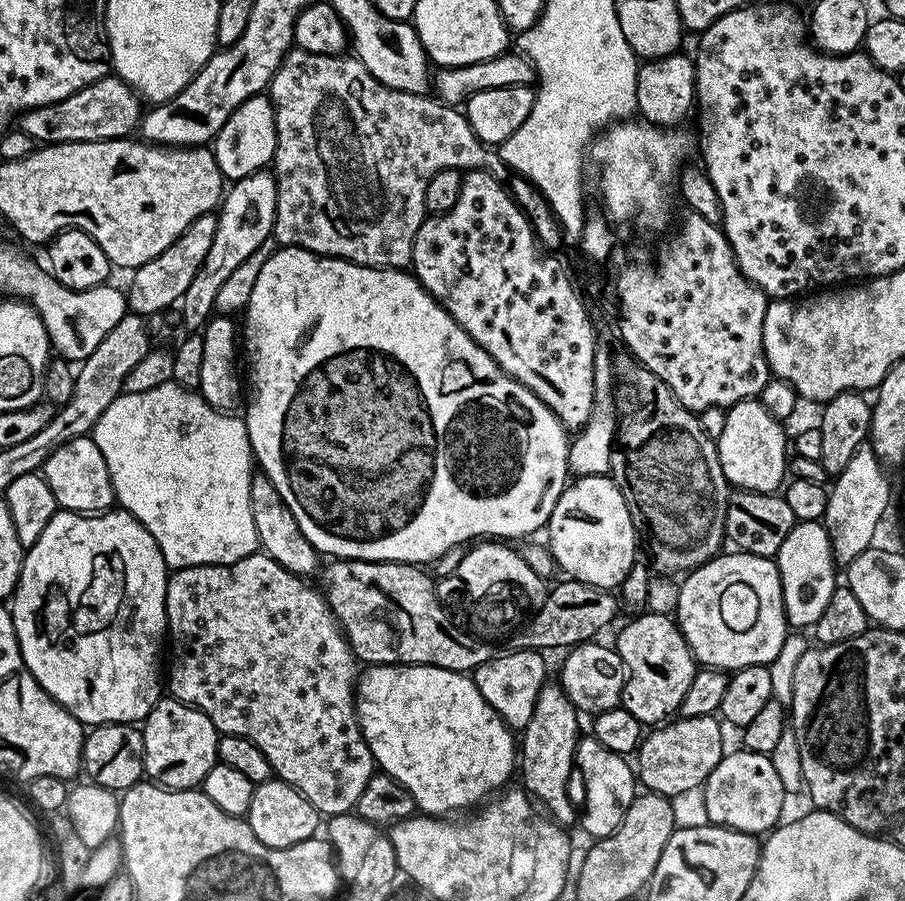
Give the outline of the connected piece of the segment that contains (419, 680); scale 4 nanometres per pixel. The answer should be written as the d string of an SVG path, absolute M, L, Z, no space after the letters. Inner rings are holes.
M373 664L365 667L359 673L354 695L356 697L356 716L360 720L362 734L372 751L375 767L379 771L385 772L387 776L394 777L412 795L417 809L423 815L444 818L449 814L460 814L465 810L475 809L481 801L499 793L509 783L507 780L512 776L512 768L514 772L518 764L517 737L512 737L515 736L513 729L509 728L508 723L492 709L490 702L486 702L486 698L482 698L482 690L478 690L475 679L471 675L455 672L454 670L446 670L438 666L430 666L429 664Z

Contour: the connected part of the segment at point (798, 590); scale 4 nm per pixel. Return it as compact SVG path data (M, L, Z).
M797 521L774 557L782 582L784 613L789 625L796 630L813 627L826 605L833 590L838 586L837 565L832 554L829 534L821 521Z

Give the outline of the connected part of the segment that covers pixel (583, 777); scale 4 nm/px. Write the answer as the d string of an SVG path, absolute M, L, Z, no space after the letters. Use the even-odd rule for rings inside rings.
M585 735L576 744L575 771L578 773L578 784L584 787L584 801L578 804L578 824L591 838L614 834L626 818L626 810L636 801L638 795L638 776L633 765L614 750L606 750L596 737Z

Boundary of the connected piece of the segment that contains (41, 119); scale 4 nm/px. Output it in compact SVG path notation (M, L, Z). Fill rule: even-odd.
M115 74L88 84L58 103L28 109L18 118L19 131L30 134L40 144L69 144L76 141L125 139L133 135L143 117L142 100L124 80Z

